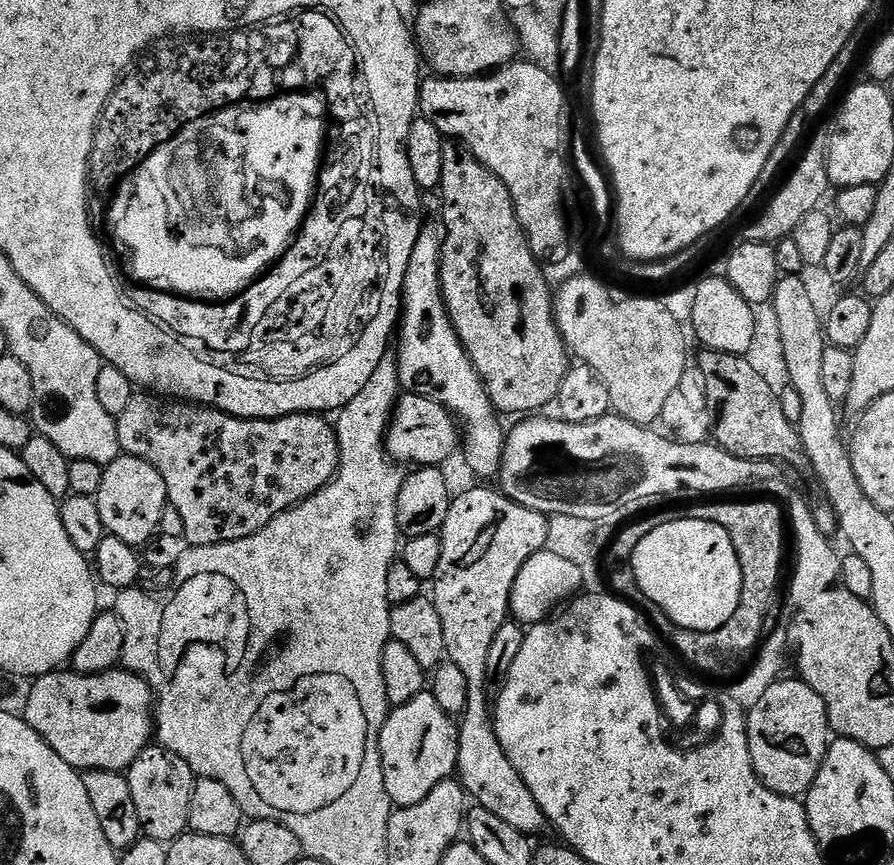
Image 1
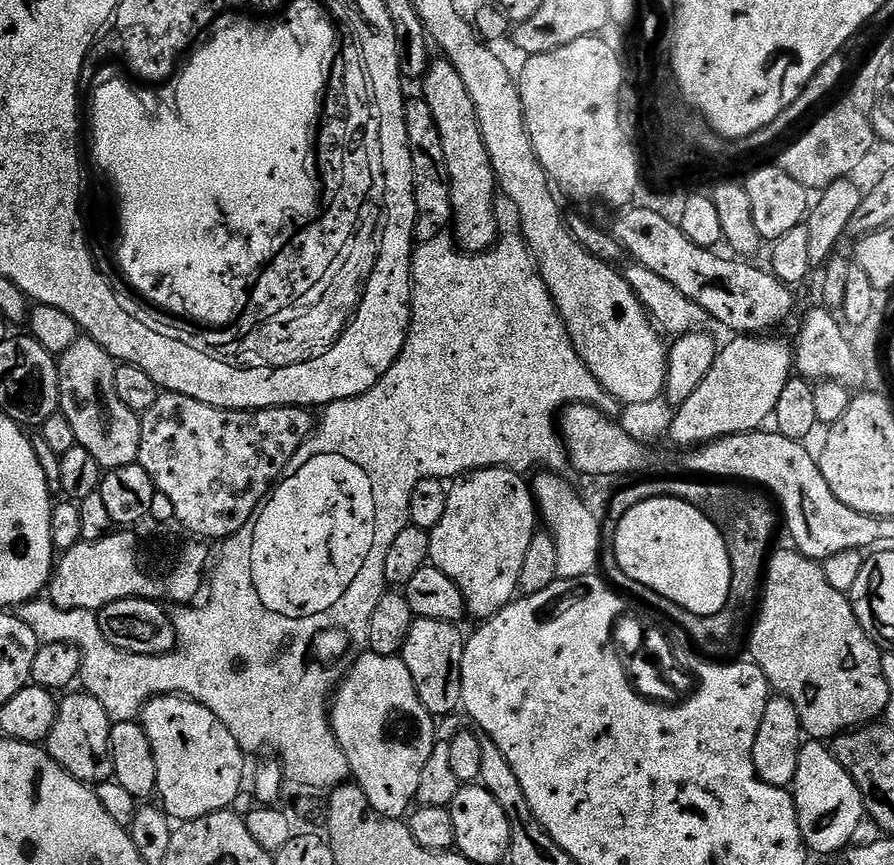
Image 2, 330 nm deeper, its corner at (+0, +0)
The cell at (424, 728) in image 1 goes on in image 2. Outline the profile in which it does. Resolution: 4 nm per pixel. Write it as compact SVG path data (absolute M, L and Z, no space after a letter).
M368 650L357 655L355 660L356 665L349 670L344 685L342 680L330 700L332 735L340 743L351 779L364 796L369 809L385 820L400 820L413 807L422 770L432 753L433 721L428 718L420 720L420 700L416 697L416 688L413 687L403 659L399 655L380 656L377 652Z

